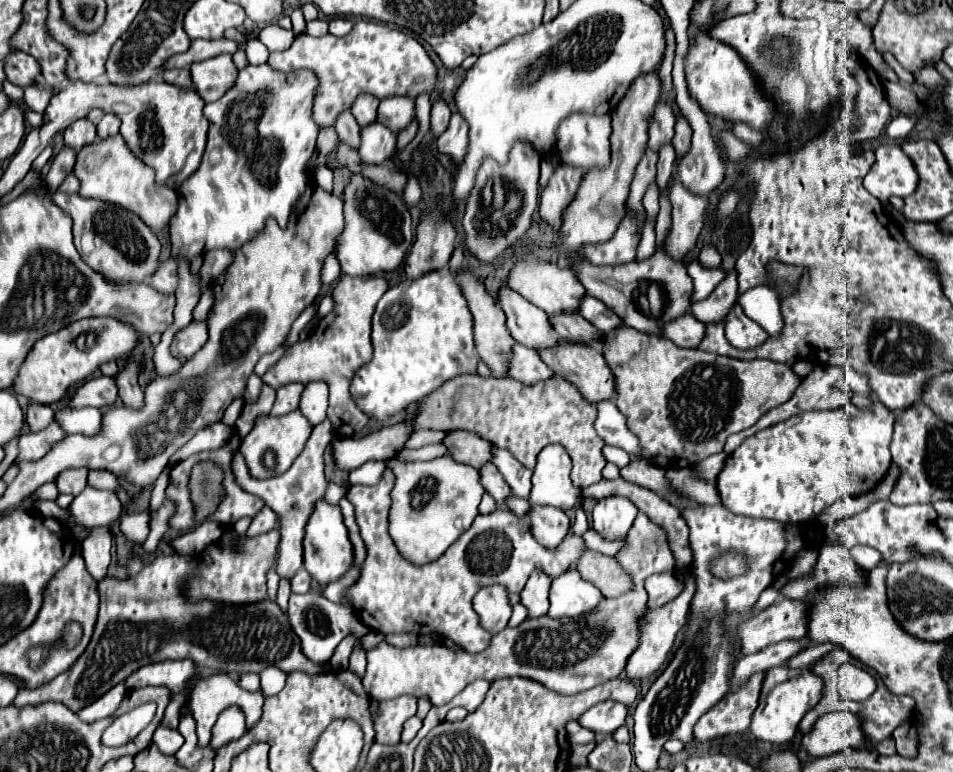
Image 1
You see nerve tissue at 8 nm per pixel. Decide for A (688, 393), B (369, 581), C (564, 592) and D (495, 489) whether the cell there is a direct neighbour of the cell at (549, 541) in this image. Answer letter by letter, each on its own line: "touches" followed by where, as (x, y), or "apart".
A: apart
B: touches (541, 543)
C: apart
D: apart

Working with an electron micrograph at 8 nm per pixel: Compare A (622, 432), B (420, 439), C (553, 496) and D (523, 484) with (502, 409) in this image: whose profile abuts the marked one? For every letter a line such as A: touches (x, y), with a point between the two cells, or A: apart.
A: touches (595, 429)
B: touches (432, 429)
C: touches (568, 455)
D: touches (513, 457)

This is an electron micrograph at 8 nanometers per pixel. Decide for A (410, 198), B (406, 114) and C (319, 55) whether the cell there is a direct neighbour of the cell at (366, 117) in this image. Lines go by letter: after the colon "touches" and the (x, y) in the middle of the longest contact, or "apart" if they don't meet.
A: apart
B: touches (377, 110)
C: touches (364, 94)

